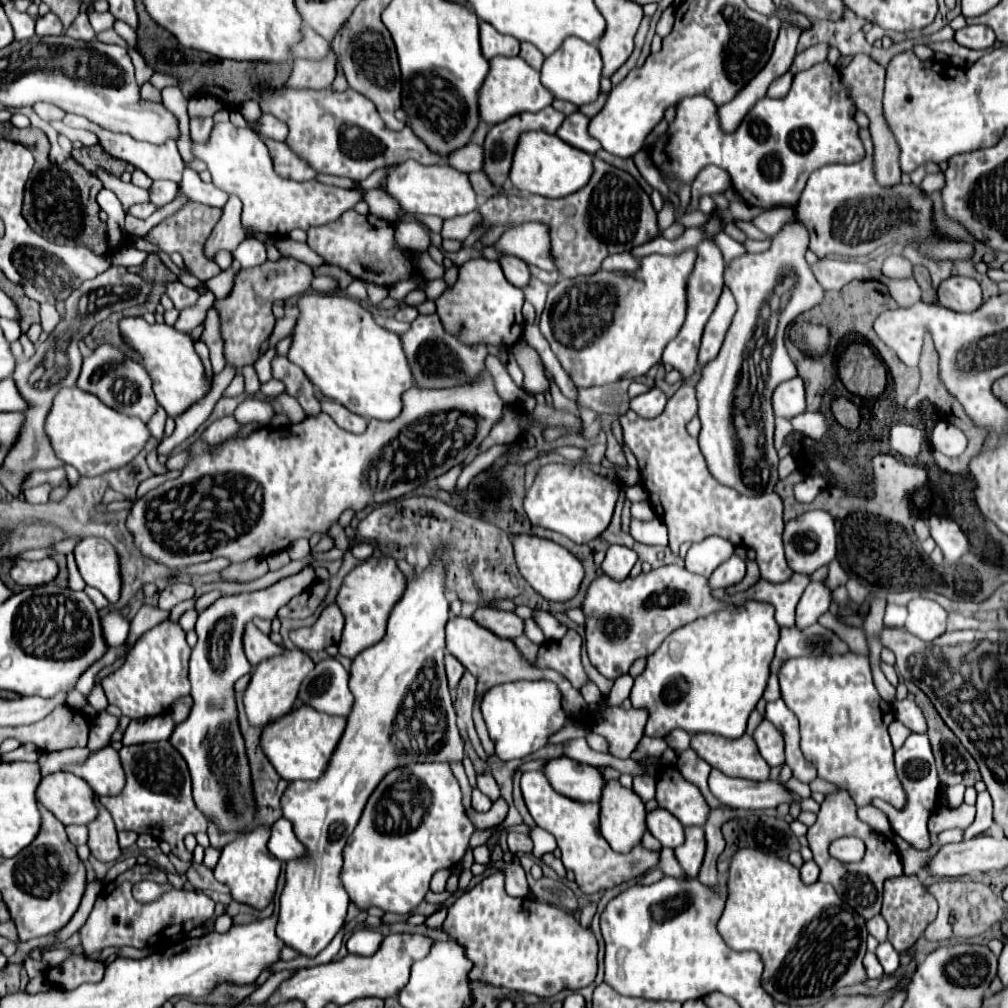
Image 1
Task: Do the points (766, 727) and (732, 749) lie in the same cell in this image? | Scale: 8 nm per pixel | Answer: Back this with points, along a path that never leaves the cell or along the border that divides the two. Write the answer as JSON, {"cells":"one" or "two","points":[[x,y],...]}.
{"cells":"two","points":[[752,736],[755,739],[755,742],[757,743],[761,756],[765,759],[765,762],[769,764],[770,768]]}

